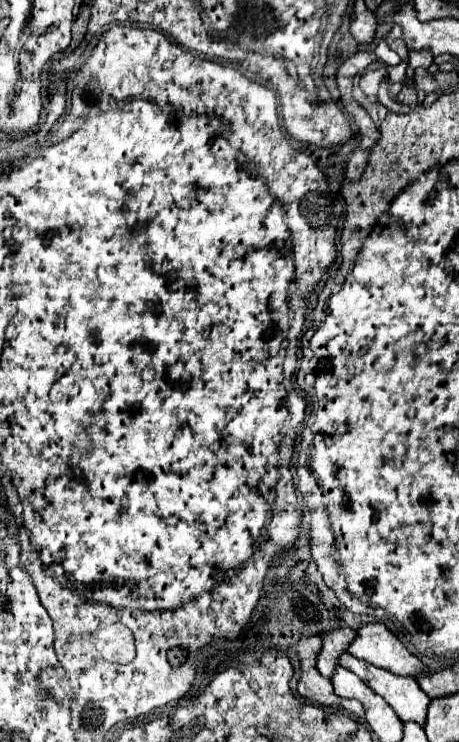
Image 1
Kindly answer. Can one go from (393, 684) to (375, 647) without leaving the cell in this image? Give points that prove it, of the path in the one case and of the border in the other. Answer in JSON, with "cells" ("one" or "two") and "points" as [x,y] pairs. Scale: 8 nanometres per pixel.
{"cells":"two","points":[[347,651],[358,659],[363,659],[373,666],[382,667],[382,669],[391,671],[393,674],[415,677]]}

